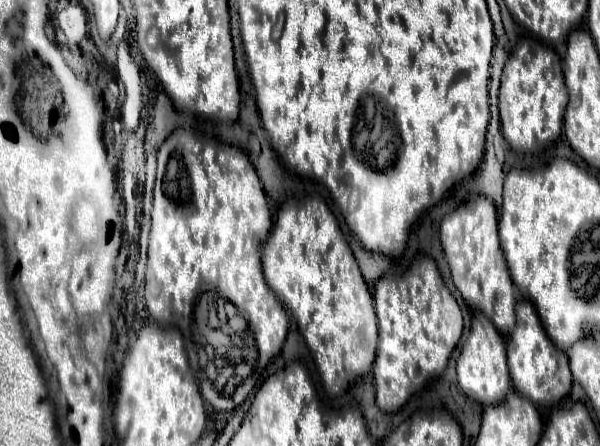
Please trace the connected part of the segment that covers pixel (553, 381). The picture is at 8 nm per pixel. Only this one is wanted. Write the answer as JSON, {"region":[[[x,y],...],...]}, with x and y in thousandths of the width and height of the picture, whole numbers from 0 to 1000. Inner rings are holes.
{"region":[[[873,668],[860,682],[860,731],[847,753],[847,821],[857,874],[887,897],[893,910],[923,906],[950,879],[953,839],[947,803],[923,776],[923,767],[917,767],[917,758],[910,758],[903,722],[897,722],[897,704],[890,704],[890,686],[883,686]]]}

